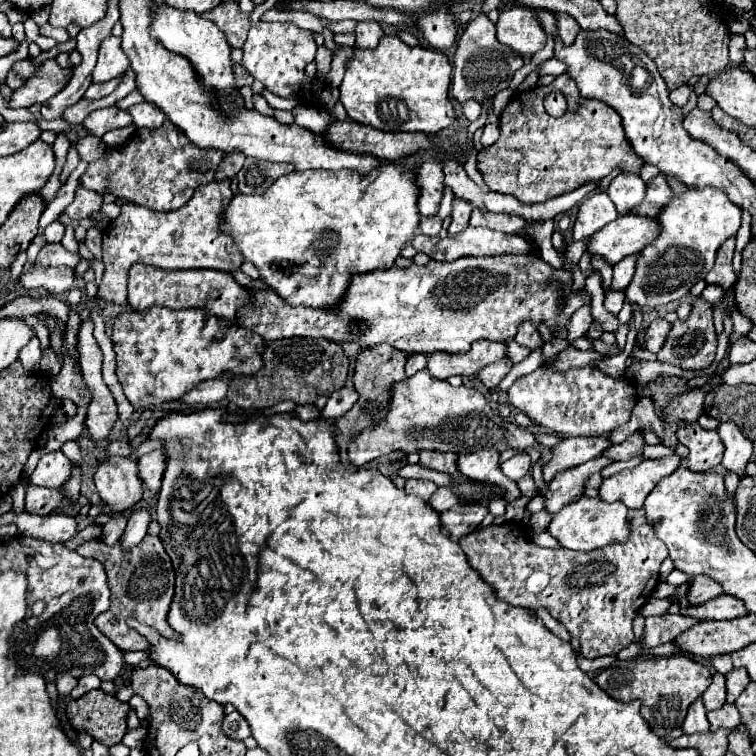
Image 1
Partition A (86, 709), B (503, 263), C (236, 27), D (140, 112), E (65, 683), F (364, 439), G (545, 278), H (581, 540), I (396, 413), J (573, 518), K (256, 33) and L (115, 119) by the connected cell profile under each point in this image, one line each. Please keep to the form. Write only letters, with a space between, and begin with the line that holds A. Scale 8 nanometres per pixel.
A
B G
C
D
E
F I
H J
K
L

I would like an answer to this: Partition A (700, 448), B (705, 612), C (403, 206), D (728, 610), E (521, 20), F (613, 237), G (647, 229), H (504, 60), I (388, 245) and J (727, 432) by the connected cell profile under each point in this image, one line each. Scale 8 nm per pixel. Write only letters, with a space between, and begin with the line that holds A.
A
B D
C I
E
F G
H
J

